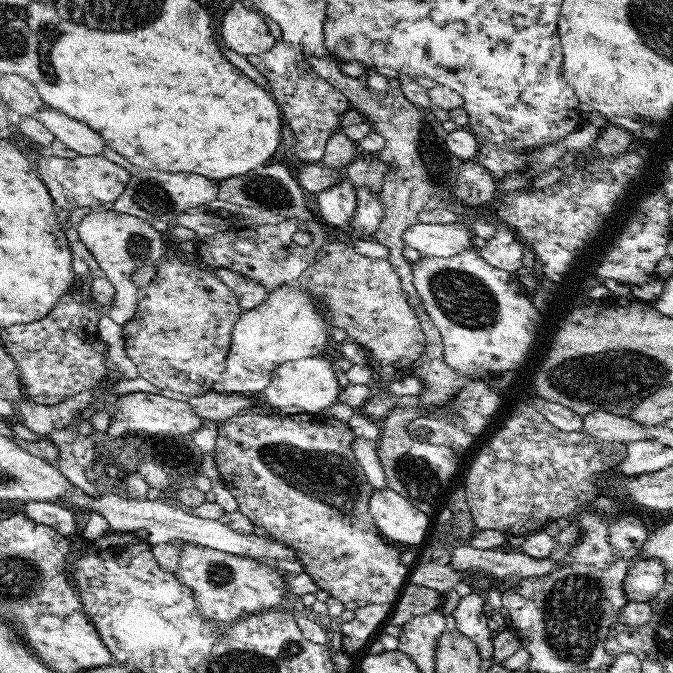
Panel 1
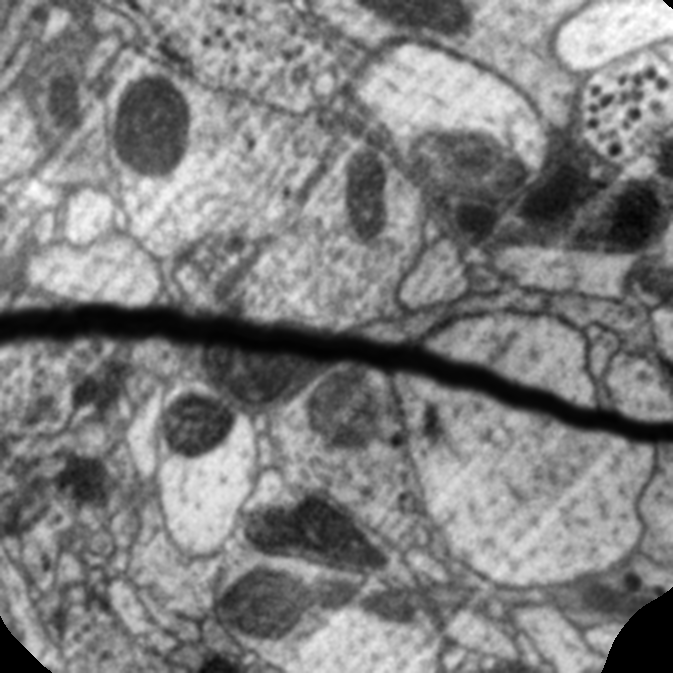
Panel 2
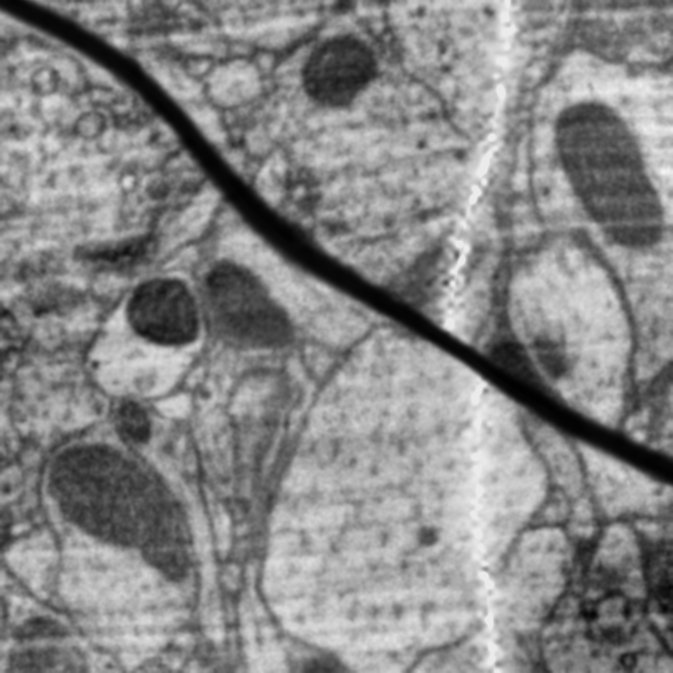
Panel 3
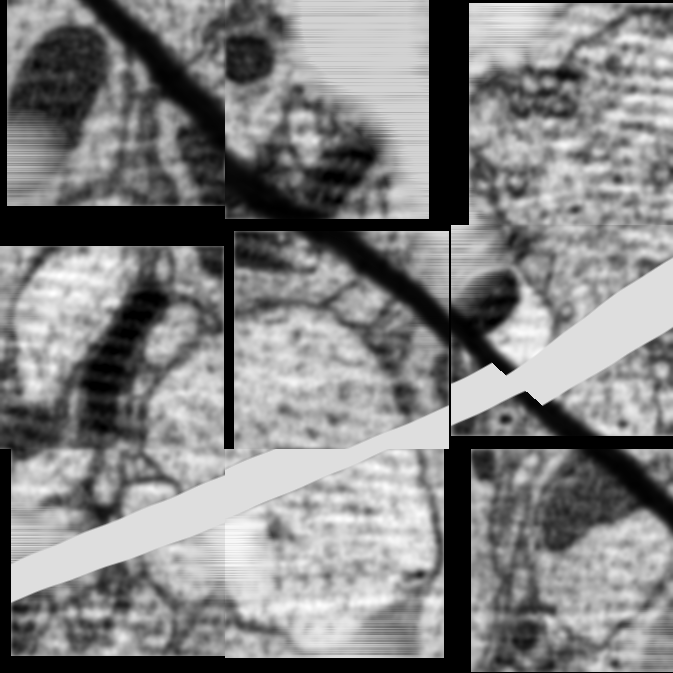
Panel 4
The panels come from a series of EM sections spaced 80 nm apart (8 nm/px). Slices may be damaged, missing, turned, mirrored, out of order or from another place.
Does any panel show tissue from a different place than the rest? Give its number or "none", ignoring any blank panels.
1

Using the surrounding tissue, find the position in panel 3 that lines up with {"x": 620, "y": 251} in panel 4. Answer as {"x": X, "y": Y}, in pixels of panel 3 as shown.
{"x": 30, "y": 299}

